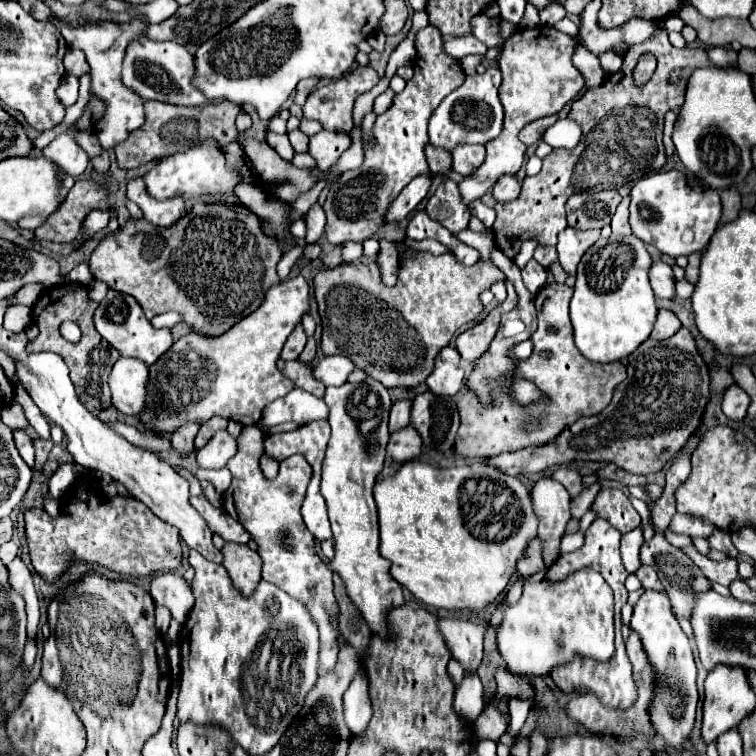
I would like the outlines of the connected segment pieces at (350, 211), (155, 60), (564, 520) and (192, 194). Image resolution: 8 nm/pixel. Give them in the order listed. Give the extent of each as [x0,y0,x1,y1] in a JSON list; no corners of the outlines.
[[324,26,466,244],[122,36,224,106],[532,478,570,566],[144,140,244,200]]

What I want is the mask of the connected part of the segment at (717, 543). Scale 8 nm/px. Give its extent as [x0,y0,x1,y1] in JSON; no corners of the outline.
[707,531,738,557]

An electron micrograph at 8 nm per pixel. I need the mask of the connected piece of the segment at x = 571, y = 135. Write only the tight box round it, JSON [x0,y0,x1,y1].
[544,118,582,148]

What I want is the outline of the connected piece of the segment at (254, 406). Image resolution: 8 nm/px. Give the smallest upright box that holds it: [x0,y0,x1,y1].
[140,276,310,434]

